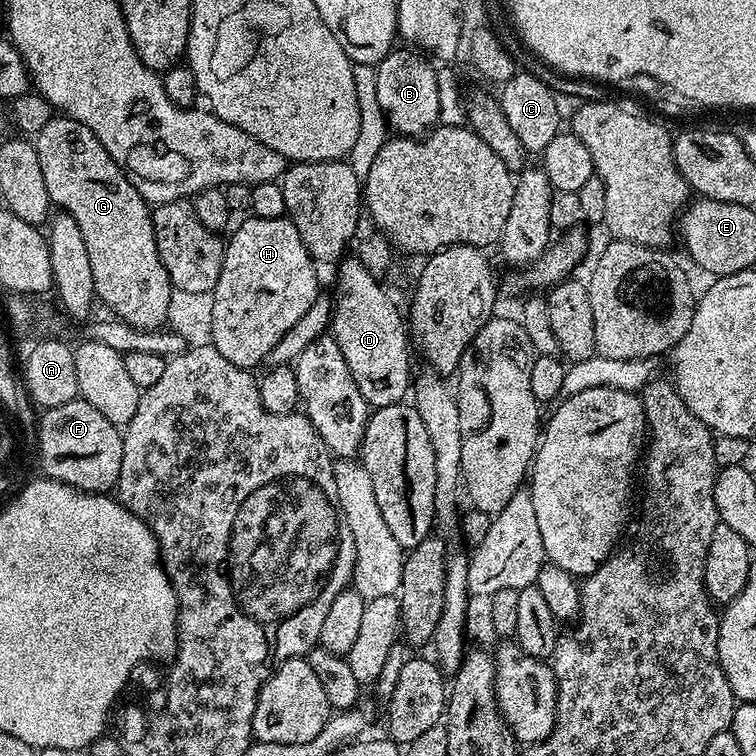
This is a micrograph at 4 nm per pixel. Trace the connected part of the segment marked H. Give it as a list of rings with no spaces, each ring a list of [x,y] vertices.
[[[249,215],[236,229],[231,229],[232,237],[227,237],[222,258],[222,274],[218,274],[216,289],[211,292],[212,321],[211,345],[239,368],[255,369],[255,364],[264,364],[270,350],[278,346],[278,338],[310,310],[311,304],[322,295],[320,280],[316,277],[317,261],[306,250],[294,222],[284,216],[278,218],[258,218]]]

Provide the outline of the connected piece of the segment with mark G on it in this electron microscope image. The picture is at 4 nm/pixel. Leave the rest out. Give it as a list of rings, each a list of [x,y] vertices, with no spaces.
[[[63,114],[53,115],[52,120],[42,126],[34,143],[38,163],[42,166],[42,179],[46,181],[46,194],[57,209],[69,212],[74,222],[78,222],[78,230],[82,230],[82,242],[86,242],[86,255],[90,257],[96,300],[104,303],[115,319],[123,320],[130,327],[142,331],[163,329],[173,287],[158,254],[148,201],[140,197],[126,173],[117,166],[114,158],[110,158],[110,154],[106,154],[102,142],[98,142],[96,135],[82,126],[82,122]]]

